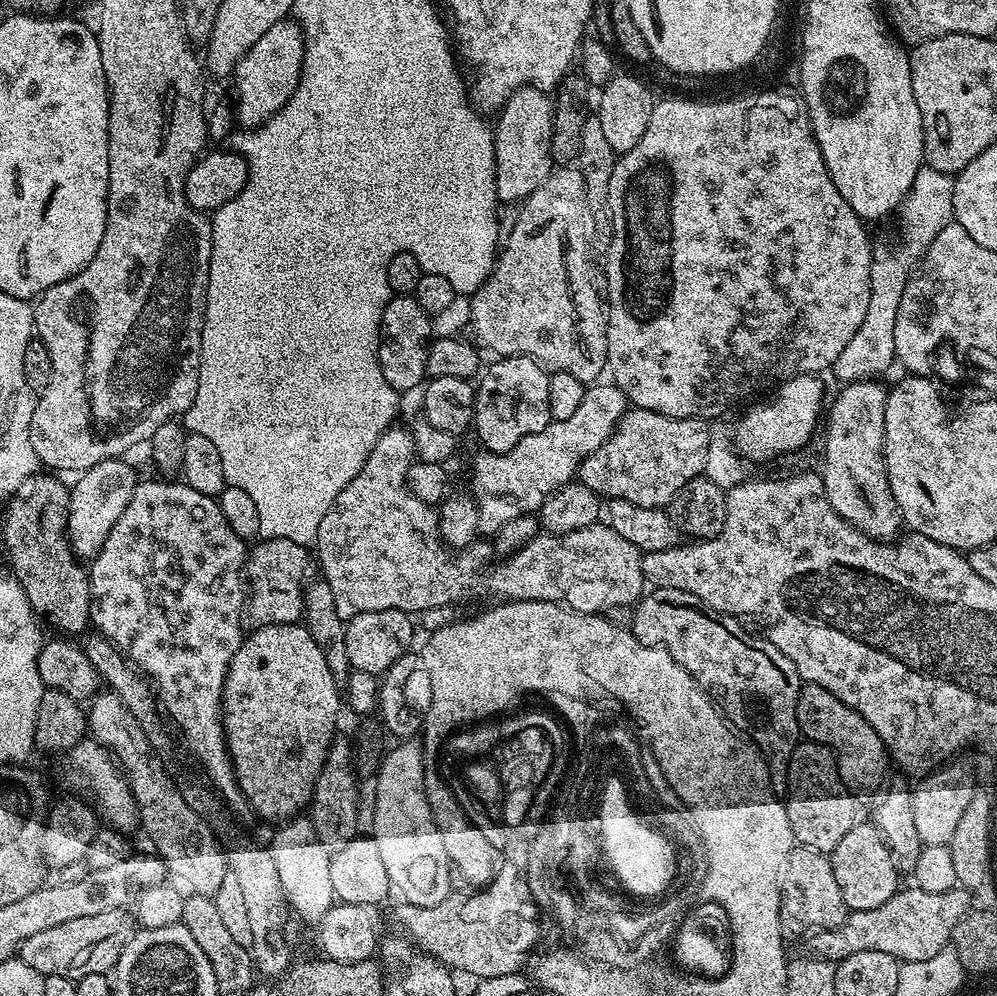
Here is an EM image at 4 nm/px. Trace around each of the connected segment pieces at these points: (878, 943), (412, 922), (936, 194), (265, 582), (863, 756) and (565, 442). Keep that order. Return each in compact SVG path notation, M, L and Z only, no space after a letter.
M915 886L906 888L897 890L882 906L874 906L874 910L849 912L842 926L817 931L811 951L821 960L833 962L862 950L878 950L901 962L934 958L934 954L951 945L954 926L970 910L970 893L959 886L946 890L946 894L926 894Z
M501 863L492 883L471 894L467 896L460 890L453 890L434 906L414 906L404 902L396 916L404 923L403 931L427 955L435 956L441 964L457 973L465 972L485 980L498 978L498 974L521 971L540 936L540 924L536 921L538 905L531 896L521 865Z
M922 166L915 175L914 186L908 192L906 199L900 207L902 222L904 224L904 238L900 246L896 249L880 245L873 251L871 264L871 296L867 306L866 317L858 328L854 337L846 344L842 353L839 354L832 367L832 374L840 379L841 383L852 383L856 380L869 379L878 376L878 373L889 368L890 364L895 363L896 351L894 350L894 326L897 322L898 308L901 305L902 294L905 292L905 286L911 277L912 262L923 257L927 252L929 243L938 236L939 231L944 230L948 224L953 223L955 216L953 214L953 186L955 179L949 174L936 171L933 168Z
M264 538L259 541L261 543L256 549L249 551L246 556L246 584L250 591L246 596L246 620L253 629L265 628L271 624L294 624L297 623L304 615L304 590L306 581L309 579L310 574L308 571L314 568L314 560L308 557L309 549L303 544L298 542L290 542L290 538L274 538L273 540Z
M804 684L798 694L796 703L796 726L807 739L816 744L825 744L836 755L836 765L840 777L853 790L859 788L876 788L888 772L890 757L884 747L882 738L874 734L874 726L862 718L846 702L834 698L830 690L822 690L817 684Z
M596 382L585 391L582 406L578 406L570 418L553 420L546 430L522 438L512 452L481 451L481 456L472 464L472 476L480 480L476 488L480 491L481 529L496 534L512 518L539 513L548 496L553 496L564 484L573 483L580 461L594 454L594 450L610 438L629 407L627 398L615 384Z

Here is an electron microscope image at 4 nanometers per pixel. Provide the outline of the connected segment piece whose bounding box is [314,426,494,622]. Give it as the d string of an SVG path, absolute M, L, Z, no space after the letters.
M399 426L388 428L380 436L378 442L374 444L374 450L370 450L362 470L358 470L358 474L344 487L342 494L338 494L338 498L330 506L330 510L326 510L326 518L322 518L322 526L318 526L318 538L314 545L315 551L320 551L318 568L324 571L321 572L322 579L330 584L334 594L334 606L337 608L337 614L345 622L354 619L358 614L370 614L370 610L402 610L409 614L417 614L416 612L428 612L431 608L444 608L451 600L466 599L471 592L478 591L484 584L484 575L488 572L488 563L492 560L492 554L494 555L493 545L491 543L480 544L481 542L473 542L467 548L459 549L455 554L446 550L444 540L440 537L440 517L437 509L431 504L422 502L422 498L418 498L408 489L408 471L414 462L415 456L416 442L411 431L407 427L405 429L399 428Z

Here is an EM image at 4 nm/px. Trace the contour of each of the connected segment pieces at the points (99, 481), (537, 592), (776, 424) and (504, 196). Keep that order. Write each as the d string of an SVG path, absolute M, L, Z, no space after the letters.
M119 457L104 459L102 462L88 468L84 473L81 473L75 479L77 480L76 486L74 484L71 487L66 535L69 539L69 547L81 559L95 559L95 556L105 544L110 530L114 528L115 522L118 522L118 518L122 516L123 511L126 510L126 506L130 504L130 498L133 497L133 490L135 490L138 483L138 475L136 476L135 472L124 462L126 461Z
M597 522L589 528L567 532L561 536L539 534L528 544L504 558L488 572L488 588L494 595L505 601L514 600L555 600L563 602L576 612L604 614L623 604L635 605L645 595L646 581L640 561L642 553L622 534L618 534L607 523Z
M816 374L796 376L781 383L780 396L788 400L788 408L779 408L768 404L765 408L752 408L740 424L740 444L738 448L749 461L772 460L775 456L784 456L787 452L796 452L812 436L816 428L816 419L821 419L820 403L824 400L824 384Z
M520 88L500 109L494 120L496 142L496 199L515 204L528 199L554 171L552 114L554 100L543 88Z

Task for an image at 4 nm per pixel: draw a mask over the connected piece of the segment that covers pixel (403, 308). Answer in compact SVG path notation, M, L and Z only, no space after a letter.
M393 295L389 299L380 323L378 358L386 382L390 382L390 386L394 386L398 393L407 394L411 388L419 389L425 383L428 376L428 345L434 336L432 322L433 317L418 304L414 296Z

